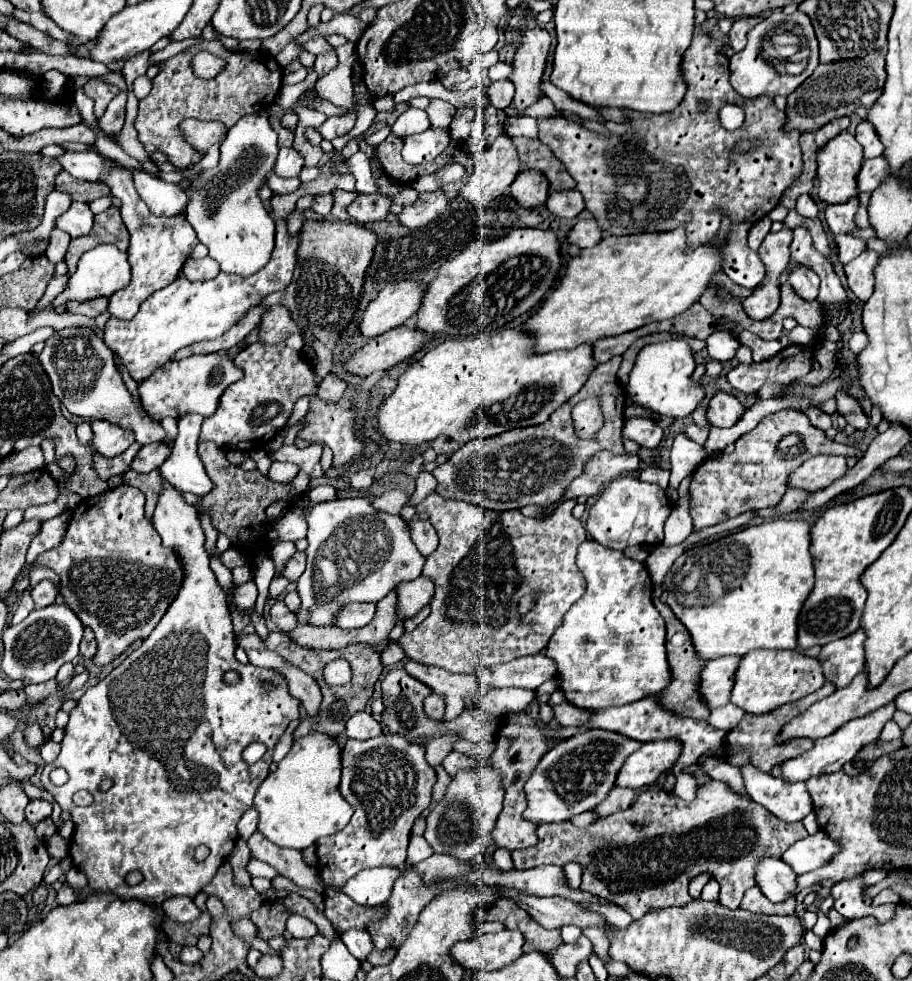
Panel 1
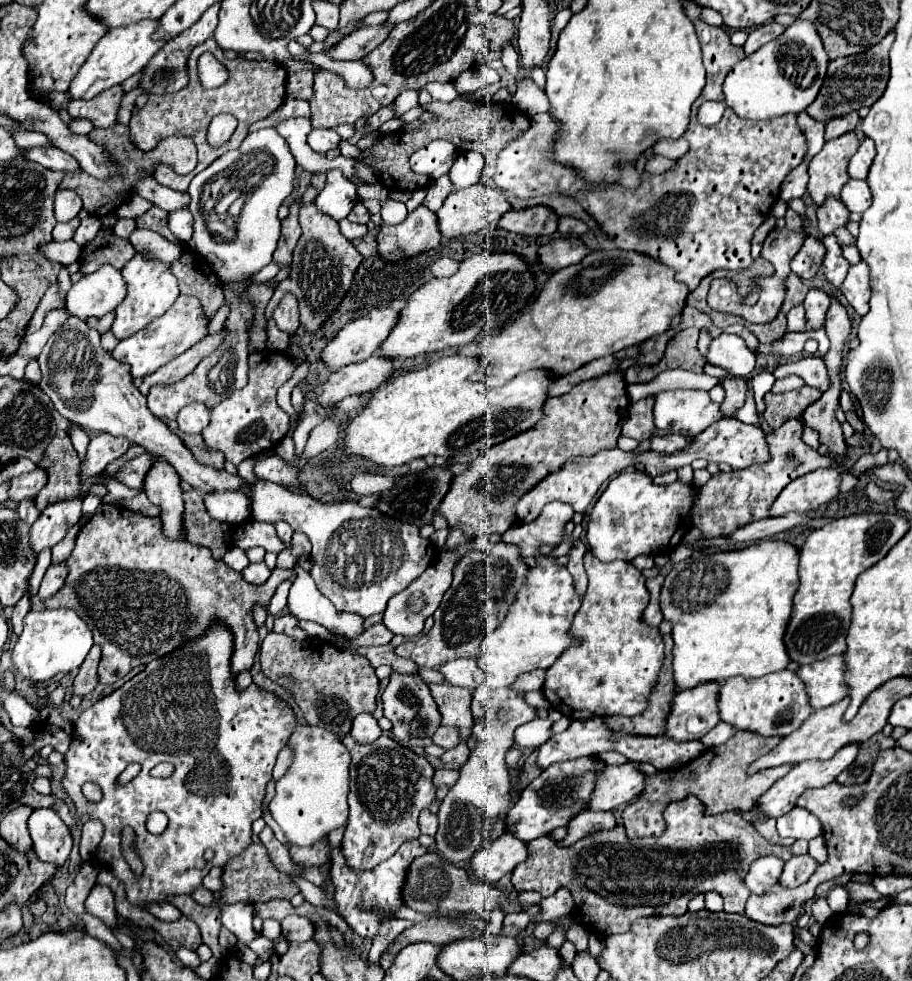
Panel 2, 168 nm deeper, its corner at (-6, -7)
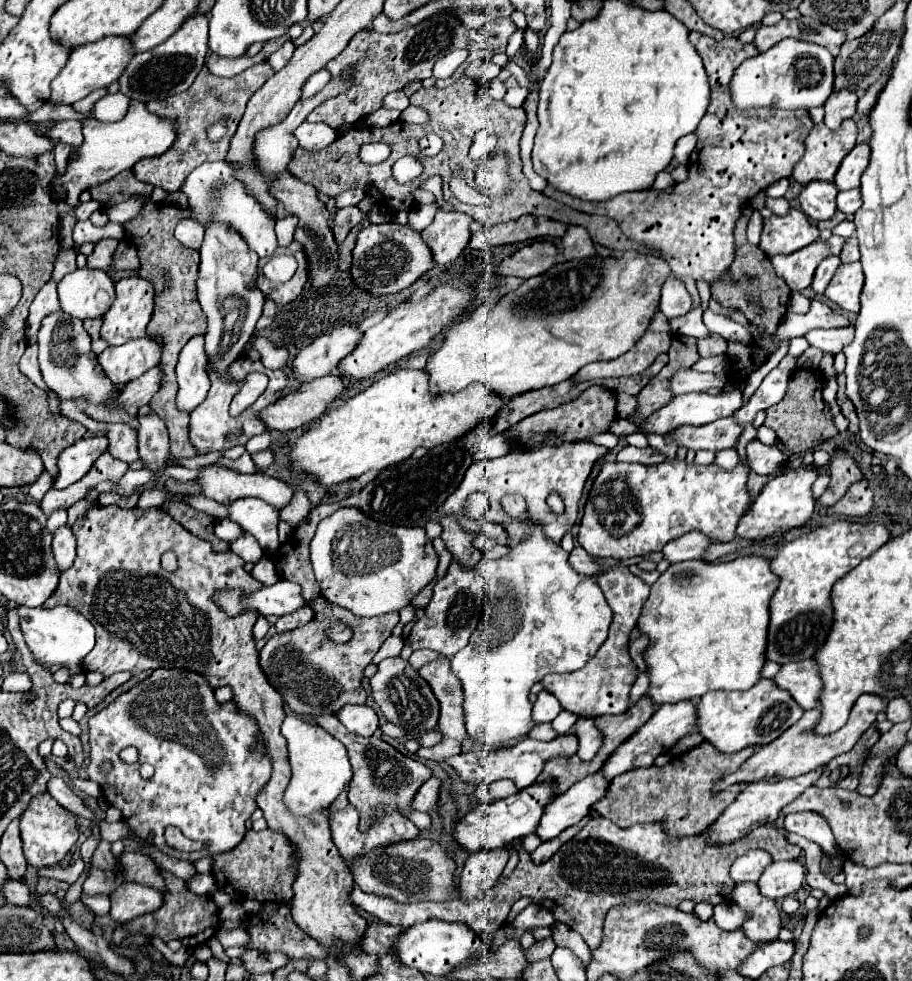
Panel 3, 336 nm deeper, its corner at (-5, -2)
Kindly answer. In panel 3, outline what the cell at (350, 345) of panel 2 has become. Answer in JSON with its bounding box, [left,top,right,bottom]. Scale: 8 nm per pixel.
[292,324,360,382]

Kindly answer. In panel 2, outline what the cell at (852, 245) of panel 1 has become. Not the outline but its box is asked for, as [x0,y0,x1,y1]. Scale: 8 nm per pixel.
[823,235,851,287]

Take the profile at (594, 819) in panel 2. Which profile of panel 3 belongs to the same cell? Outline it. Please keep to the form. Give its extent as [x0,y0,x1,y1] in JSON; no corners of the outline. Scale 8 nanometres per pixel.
[530,816,592,864]

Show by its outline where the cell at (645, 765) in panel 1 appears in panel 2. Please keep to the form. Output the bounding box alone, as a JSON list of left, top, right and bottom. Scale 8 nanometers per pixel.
[589,761,645,809]

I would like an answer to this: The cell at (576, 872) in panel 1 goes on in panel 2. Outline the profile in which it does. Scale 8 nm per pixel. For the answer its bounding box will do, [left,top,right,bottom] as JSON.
[539,887,575,921]

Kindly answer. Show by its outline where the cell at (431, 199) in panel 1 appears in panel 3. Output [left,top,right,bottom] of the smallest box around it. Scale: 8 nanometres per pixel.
[350,222,432,298]

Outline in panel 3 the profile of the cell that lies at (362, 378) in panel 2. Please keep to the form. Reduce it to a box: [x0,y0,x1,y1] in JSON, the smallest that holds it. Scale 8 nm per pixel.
[258,374,346,432]

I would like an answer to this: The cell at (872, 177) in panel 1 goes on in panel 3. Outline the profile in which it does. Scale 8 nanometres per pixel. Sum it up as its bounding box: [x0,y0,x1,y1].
[838,190,862,214]

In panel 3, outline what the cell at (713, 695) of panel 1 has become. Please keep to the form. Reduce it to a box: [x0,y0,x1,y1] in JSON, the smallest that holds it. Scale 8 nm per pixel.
[600,702,696,782]

